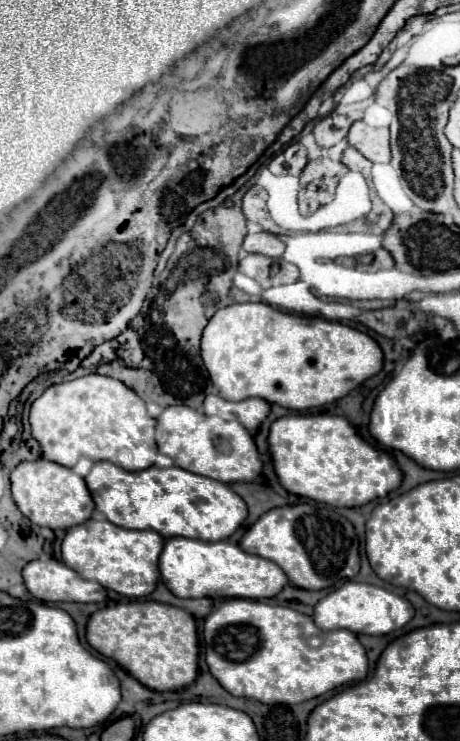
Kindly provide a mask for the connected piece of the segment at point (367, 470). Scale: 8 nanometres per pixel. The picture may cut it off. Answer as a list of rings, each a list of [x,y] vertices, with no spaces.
[[[284,415],[270,425],[268,449],[278,481],[288,493],[332,507],[362,507],[398,489],[402,481],[394,457],[368,445],[340,415]]]

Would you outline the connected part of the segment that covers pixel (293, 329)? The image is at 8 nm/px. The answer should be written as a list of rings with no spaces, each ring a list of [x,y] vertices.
[[[266,303],[218,309],[204,327],[200,355],[222,399],[260,397],[294,411],[334,403],[382,369],[382,351],[366,333],[322,317],[282,313]]]

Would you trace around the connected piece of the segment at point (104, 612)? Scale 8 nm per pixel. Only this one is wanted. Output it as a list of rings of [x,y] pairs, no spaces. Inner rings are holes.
[[[128,601],[98,609],[86,625],[92,649],[122,665],[134,679],[152,691],[188,687],[198,675],[198,633],[194,617],[174,605],[158,601]]]

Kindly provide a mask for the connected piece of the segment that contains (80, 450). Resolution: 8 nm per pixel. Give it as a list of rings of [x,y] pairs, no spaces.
[[[86,375],[48,387],[30,407],[32,437],[42,447],[42,457],[64,467],[74,467],[80,457],[110,461],[126,471],[154,465],[156,419],[146,413],[144,401],[118,379]]]

